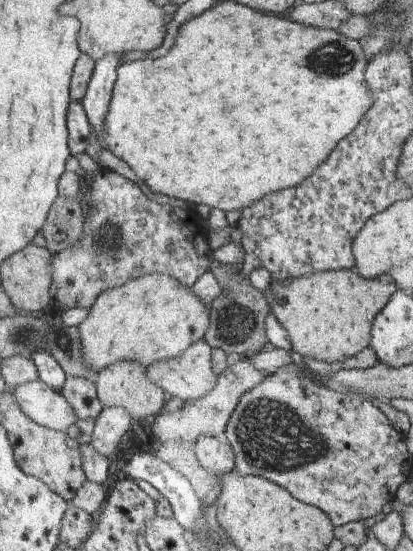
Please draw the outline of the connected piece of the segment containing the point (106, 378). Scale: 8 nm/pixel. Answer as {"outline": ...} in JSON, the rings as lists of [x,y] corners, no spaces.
{"outline":[[[116,361],[96,374],[97,393],[104,407],[124,407],[134,420],[144,416],[157,416],[164,410],[166,394],[147,373],[147,366],[140,361]]]}

